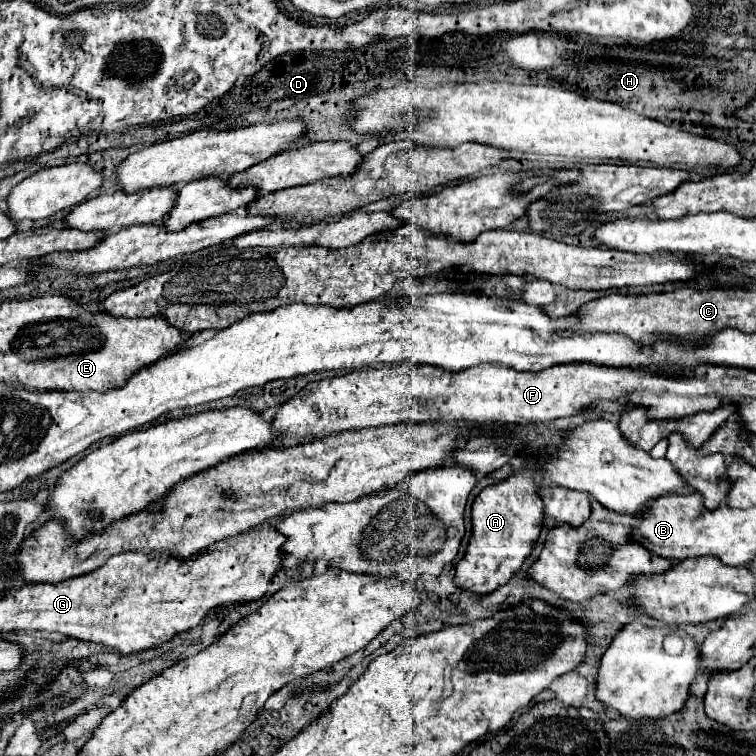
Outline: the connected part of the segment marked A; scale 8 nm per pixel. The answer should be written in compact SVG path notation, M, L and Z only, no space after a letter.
M524 462L524 468L518 470L512 478L484 488L474 500L472 538L464 558L456 566L454 576L454 584L460 590L472 592L476 596L492 594L520 570L524 558L532 552L544 516L544 506L536 494L532 472L532 466Z

